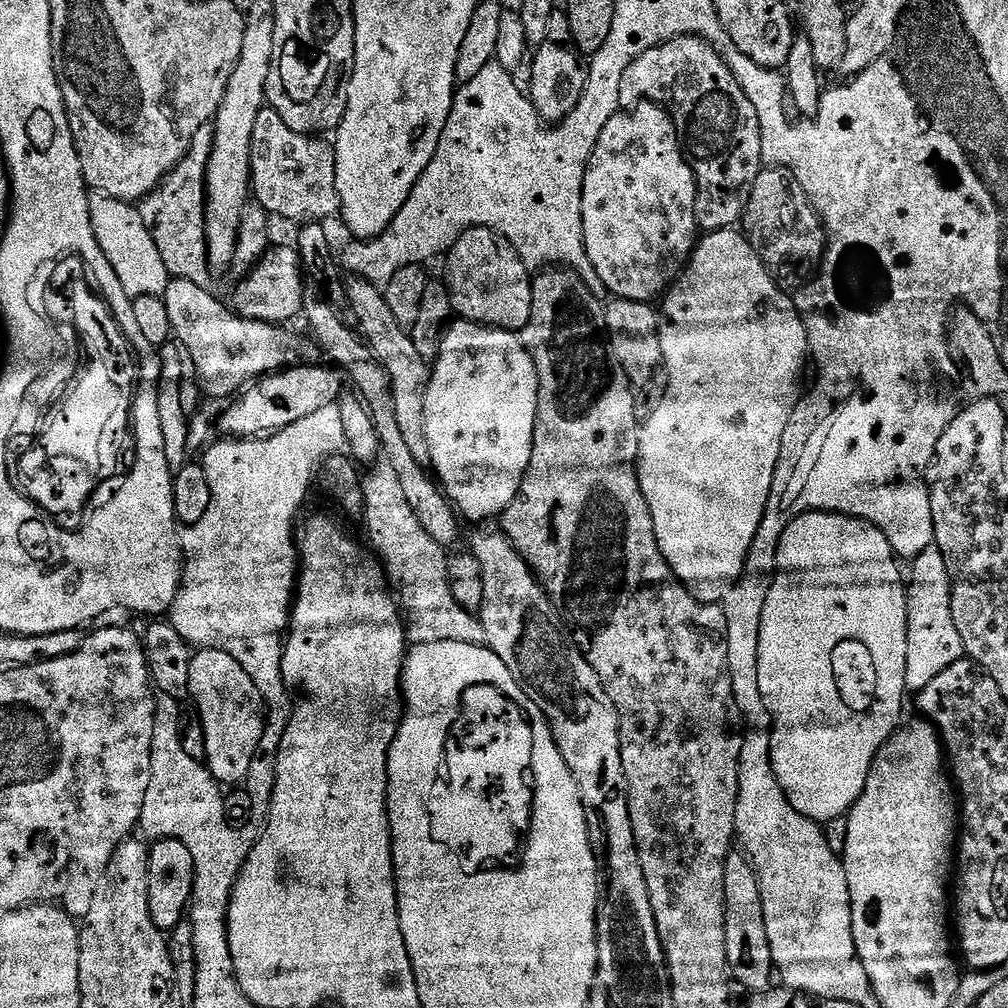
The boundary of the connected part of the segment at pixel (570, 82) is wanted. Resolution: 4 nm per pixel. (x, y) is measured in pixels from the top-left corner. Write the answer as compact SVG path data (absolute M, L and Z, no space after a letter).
M553 15L550 26L548 27L548 36L544 43L539 45L540 60L536 60L532 64L532 92L530 88L530 99L537 114L541 120L549 125L559 124L561 120L565 120L567 116L576 109L578 102L584 93L584 82L586 79L586 64L579 60L577 49L572 42L572 31L570 30L570 22L567 15Z

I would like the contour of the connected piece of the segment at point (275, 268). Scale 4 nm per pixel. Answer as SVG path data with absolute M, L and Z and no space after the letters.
M295 247L276 248L265 252L252 272L252 277L241 286L233 298L231 307L237 316L243 320L257 320L263 324L274 324L277 326L287 325L287 320L292 320L302 312L305 303L304 280L300 254Z

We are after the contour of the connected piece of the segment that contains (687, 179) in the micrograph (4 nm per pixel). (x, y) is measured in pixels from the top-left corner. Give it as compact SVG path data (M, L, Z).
M651 102L637 104L617 112L610 122L606 122L606 130L602 130L586 170L582 226L586 253L598 278L613 297L652 302L684 271L688 257L698 243L696 176L692 173L684 145L680 143L675 122L660 105Z

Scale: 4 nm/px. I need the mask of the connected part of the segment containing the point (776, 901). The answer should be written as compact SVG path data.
M745 739L740 745L740 760L738 774L738 806L736 807L736 836L738 844L748 851L747 859L752 865L752 869L756 871L756 877L760 883L762 890L762 910L766 918L766 934L770 938L770 950L772 951L772 963L777 975L780 976L789 991L803 994L812 998L820 999L823 994L832 994L832 996L846 996L846 992L842 992L838 988L838 984L846 986L852 984L852 980L858 980L860 967L863 966L860 956L857 954L856 943L853 938L853 916L852 903L850 902L850 890L846 882L846 870L844 869L841 857L832 853L832 848L828 845L828 840L824 837L824 832L819 823L803 816L798 810L794 810L794 806L786 798L786 794L782 790L782 786L778 782L778 778L772 769L772 755L770 754L771 739L764 740L747 740Z

